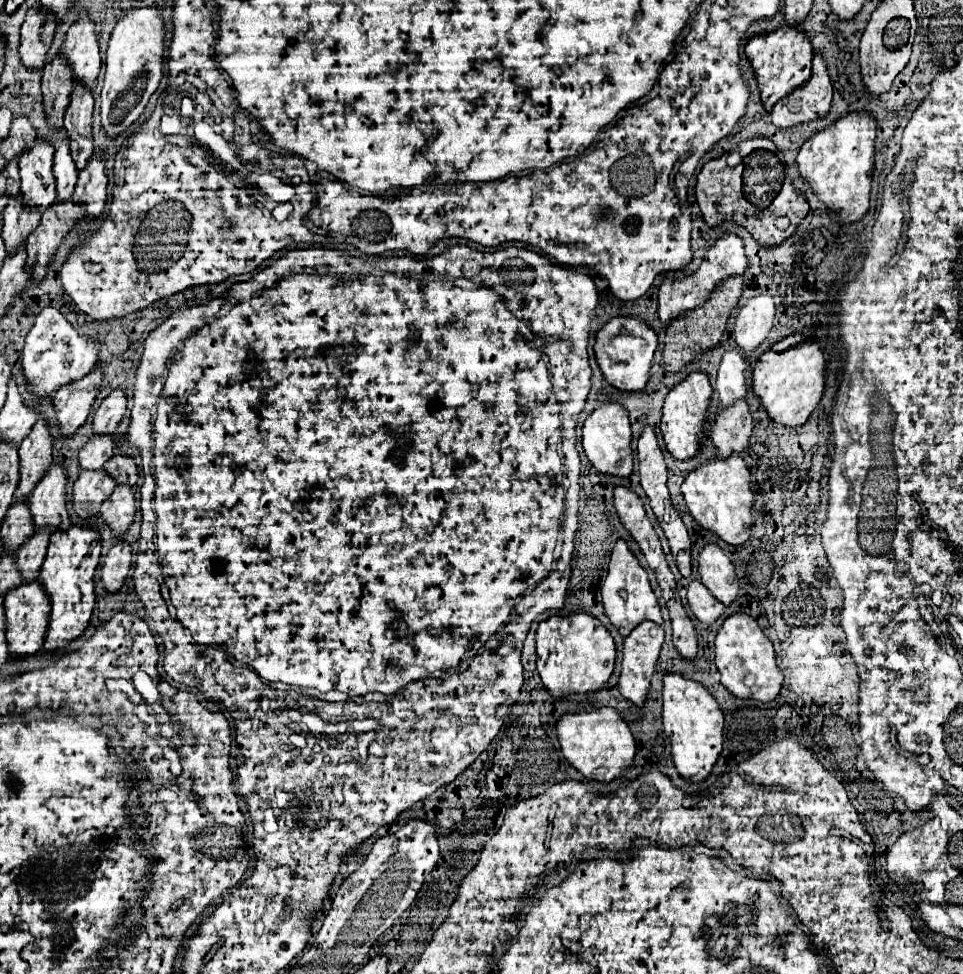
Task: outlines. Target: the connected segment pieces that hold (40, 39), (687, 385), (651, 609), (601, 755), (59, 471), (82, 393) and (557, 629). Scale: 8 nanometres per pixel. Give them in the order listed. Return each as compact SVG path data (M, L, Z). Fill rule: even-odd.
M29 9L27 19L21 27L21 45L19 45L19 57L27 69L43 69L45 57L53 41L57 23L53 21L53 15L43 13L41 9Z
M691 373L687 381L673 387L665 399L663 407L663 419L661 419L661 433L665 441L665 449L679 461L691 459L699 453L701 445L697 437L703 433L703 425L707 421L707 407L711 401L713 387L709 383L709 377L705 373Z
M617 541L615 549L611 553L609 575L607 575L607 579L605 579L603 587L601 587L601 593L603 593L605 615L617 627L621 637L627 637L641 621L653 621L653 623L659 623L659 625L663 623L657 597L655 597L655 593L653 593L653 589L649 585L647 571L639 565L639 561L629 551L625 541Z
M611 707L563 715L561 721L557 723L557 733L559 733L559 743L561 743L565 759L585 779L609 783L613 779L623 777L625 771L633 765L633 757L637 751L635 739L631 735L627 723Z
M53 463L47 475L37 483L29 505L31 505L31 517L35 521L35 529L55 529L67 531L69 529L69 515L65 509L65 485L67 485L67 473L63 465Z
M91 371L81 381L69 383L53 395L53 407L57 411L57 427L63 437L73 437L93 407L103 381L101 371Z
M587 613L549 617L537 629L537 673L545 689L555 697L601 691L615 667L615 643L599 619Z

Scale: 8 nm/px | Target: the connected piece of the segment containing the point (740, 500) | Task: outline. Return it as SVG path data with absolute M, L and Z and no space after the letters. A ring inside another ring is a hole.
M733 453L729 459L713 459L703 467L691 471L681 485L685 503L697 525L715 533L719 539L731 545L743 545L749 539L751 529L751 507L753 507L753 491L751 491L751 475L745 461Z

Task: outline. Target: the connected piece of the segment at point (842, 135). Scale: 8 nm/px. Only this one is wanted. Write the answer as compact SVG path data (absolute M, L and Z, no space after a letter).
M849 113L829 129L807 139L797 155L799 175L811 185L837 223L855 223L869 211L875 131L875 119L869 113Z

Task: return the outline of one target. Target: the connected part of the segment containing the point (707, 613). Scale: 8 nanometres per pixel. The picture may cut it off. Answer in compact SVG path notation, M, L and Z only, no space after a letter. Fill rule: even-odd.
M691 581L691 585L687 587L687 601L693 615L705 625L715 623L725 611L725 605L711 597L711 593L707 593L707 587L703 587L701 581Z

